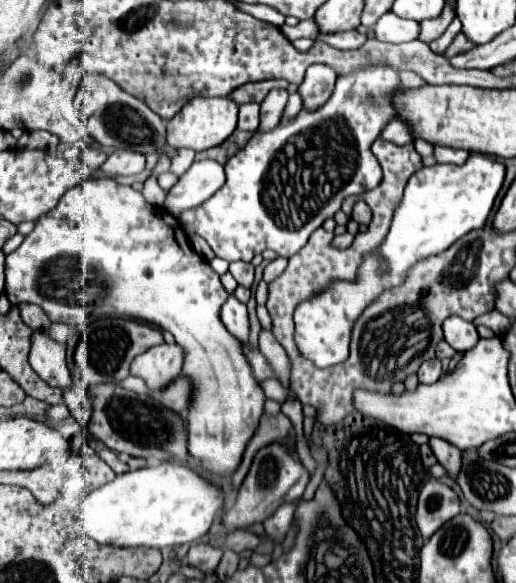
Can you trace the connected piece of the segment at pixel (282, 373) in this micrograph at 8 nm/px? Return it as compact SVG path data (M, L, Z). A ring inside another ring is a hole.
M261 331L259 335L259 349L263 353L263 357L269 361L269 365L273 367L273 371L277 373L277 381L289 389L289 371L291 371L291 363L289 357L285 353L285 349L275 341L271 331Z

